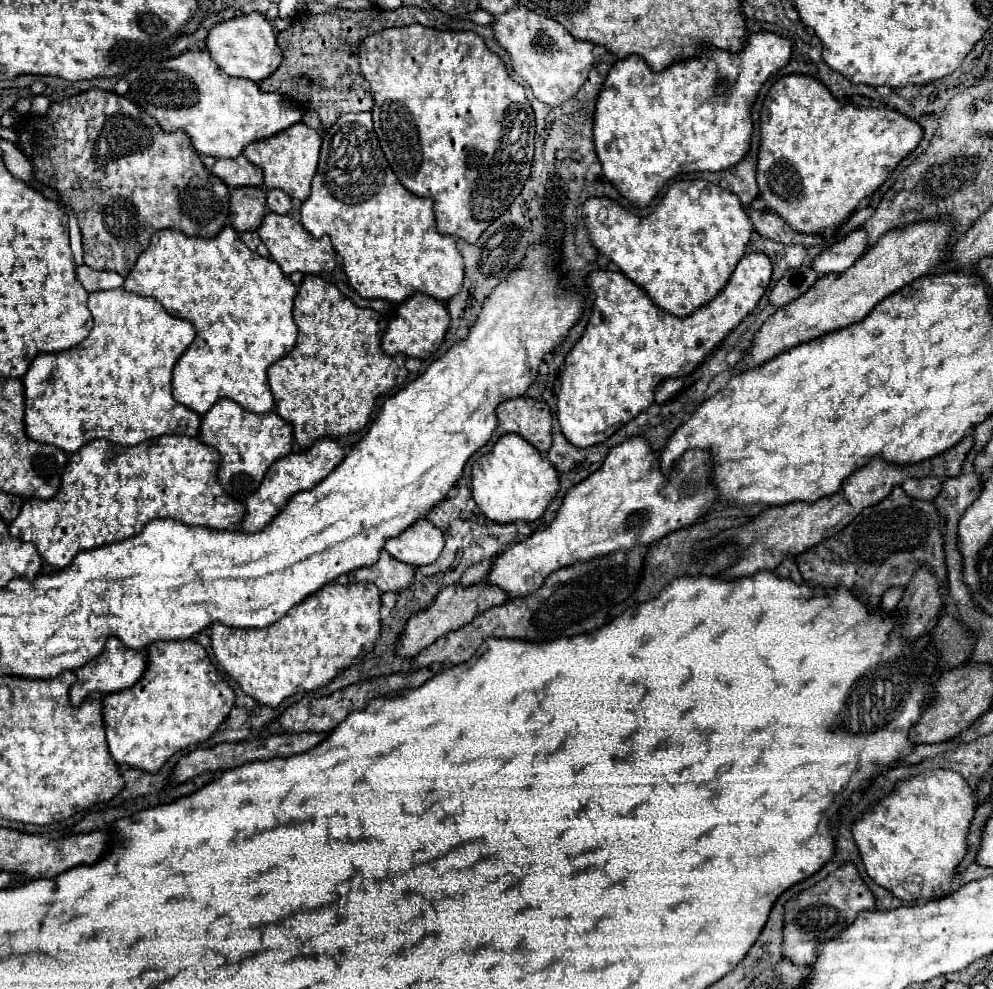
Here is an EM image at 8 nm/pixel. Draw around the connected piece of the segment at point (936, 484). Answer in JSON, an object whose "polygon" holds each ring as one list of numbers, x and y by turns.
{"polygon":[[925,477,925,479,907,479,903,485,903,491,911,499,923,499,933,501,941,491,941,481,937,477]]}

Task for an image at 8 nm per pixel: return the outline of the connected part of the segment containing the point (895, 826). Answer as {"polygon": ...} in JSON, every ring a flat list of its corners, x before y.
{"polygon":[[933,769,927,773,919,773,911,779,897,781,897,785,889,795,885,795,871,809,867,809,859,819,853,821,851,833,859,847,867,875,877,885,885,887,895,897,905,901,913,901,919,897,937,899,949,891,951,881,957,873,957,865,967,851,965,837,973,813,975,813,973,789,965,783,965,779,949,769]]}

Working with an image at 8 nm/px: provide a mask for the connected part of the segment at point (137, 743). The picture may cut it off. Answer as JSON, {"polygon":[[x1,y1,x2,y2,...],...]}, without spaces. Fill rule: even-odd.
{"polygon":[[193,639,157,641,147,649,143,677,129,689,103,697,103,723,111,757,143,771,157,771,177,751,207,741,235,703,233,689]]}

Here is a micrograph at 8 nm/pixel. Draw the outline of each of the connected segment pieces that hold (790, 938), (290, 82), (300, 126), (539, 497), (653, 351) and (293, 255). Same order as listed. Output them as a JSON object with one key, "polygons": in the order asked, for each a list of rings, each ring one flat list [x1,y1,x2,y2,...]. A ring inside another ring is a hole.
{"polygons":[[[843,863,823,881,793,895,783,909,785,909,783,943,781,943,783,959,789,959,791,963,797,965,811,965,815,961,817,943,839,935,839,931,843,931,849,923,853,923,861,911,875,909,875,899,867,889,867,885,861,881,855,865]],[[379,7,361,11,331,9,327,13,303,11,293,19,289,29,279,31,277,43,283,49,283,63,271,77,263,79,259,87,261,91,291,97,291,101,297,101,305,109,317,111,325,129,329,129,333,121,345,113,371,111,373,99,369,81,359,71,361,39,389,27,405,27,405,19,409,19,409,7,385,13],[337,15,353,15,353,19]],[[295,123,293,127,287,127,287,131,279,131,269,139,261,139,261,143,251,143,249,147,245,147,243,155,253,165,263,169,263,185,267,189,279,189,285,191,291,199,305,201,311,189,311,179,317,171,319,147,321,137,317,135,317,131,307,127,305,123]],[[503,435,487,455,481,455,471,469,471,493,487,519,495,523,537,521,559,489,557,471,523,437]],[[749,251,737,263,737,269,733,271,727,287,719,291,719,295,713,301,699,307,695,313,687,317,673,317,653,307,647,293,641,287,633,285,633,281,629,281,623,273,615,273,615,271,591,273,587,277,587,287,595,293,591,317,581,339,567,353,565,367,559,373,561,389,557,393,557,419,561,425,561,433,577,447,589,447,605,441,607,437,599,437,599,435,605,435,607,431,613,431,625,425,627,421,637,417,653,403,653,393,659,383,663,383,665,379,685,377,697,365,701,365,703,359,711,353,711,349,735,325,739,325,745,315,749,315,755,309,755,305,759,303,759,299,763,297,769,285,769,279,771,279,769,257,759,251]],[[267,213,261,227,257,229,257,233,263,239,263,243,267,245,271,259,279,263,279,267,285,275,291,275,291,273,315,273,315,275,319,275,319,273,333,271,333,267,335,267,335,249,331,245,331,239,327,235,321,239,315,239,291,215]]]}

